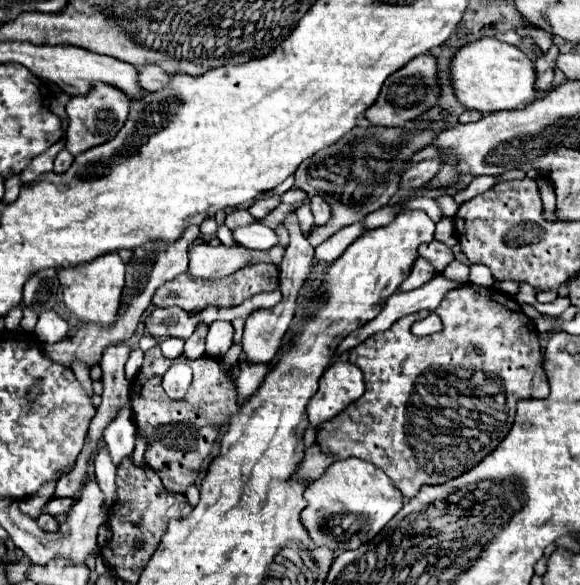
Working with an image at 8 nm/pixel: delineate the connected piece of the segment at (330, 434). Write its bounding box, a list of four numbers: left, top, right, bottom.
[316,284,550,500]

